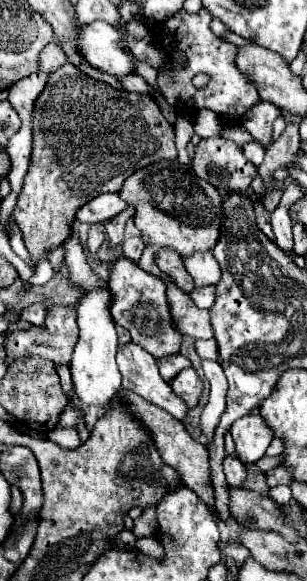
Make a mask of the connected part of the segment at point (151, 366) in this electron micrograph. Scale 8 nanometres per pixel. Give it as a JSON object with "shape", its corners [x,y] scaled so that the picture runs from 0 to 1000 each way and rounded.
{"shape":[[[420,589],[407,596],[388,596],[381,606],[381,630],[401,647],[401,668],[433,671],[479,692],[531,702],[544,713],[557,713],[570,723],[596,726],[609,719],[609,695],[557,671],[557,664],[524,654],[505,616],[472,606],[459,596]]]}

